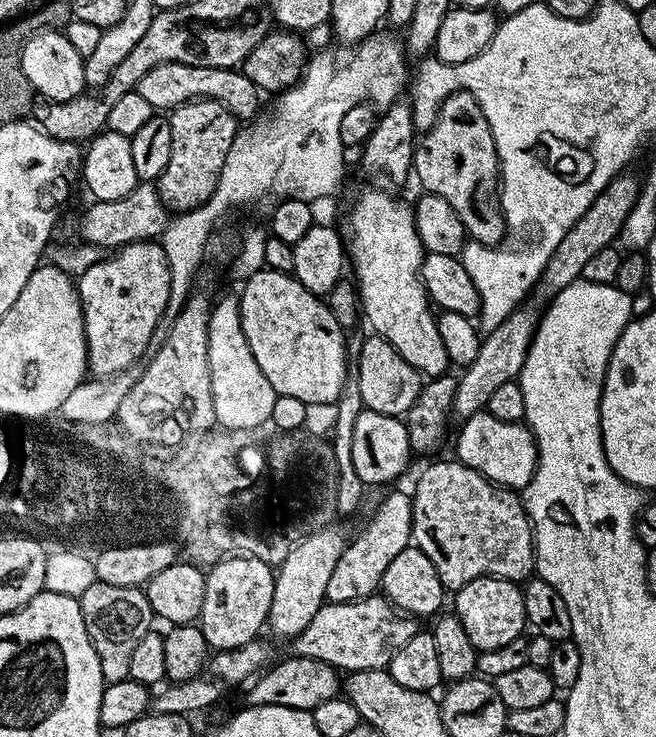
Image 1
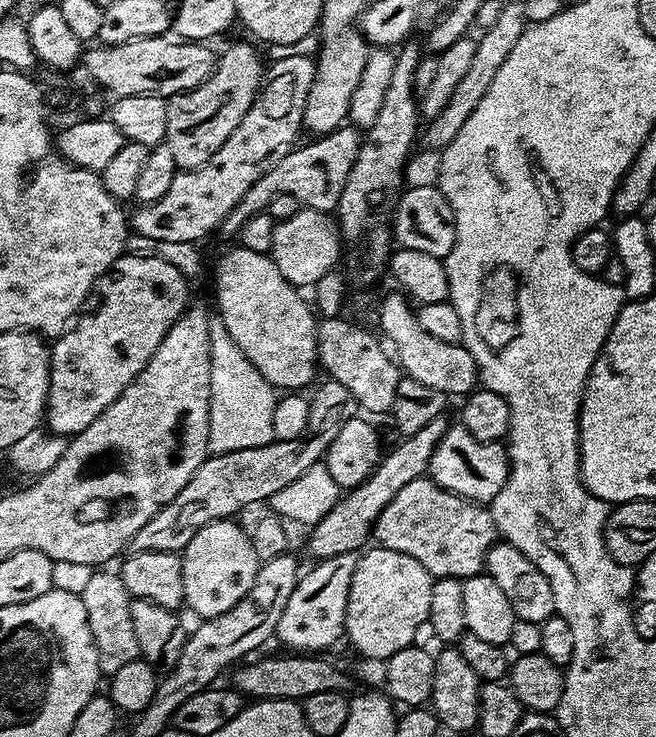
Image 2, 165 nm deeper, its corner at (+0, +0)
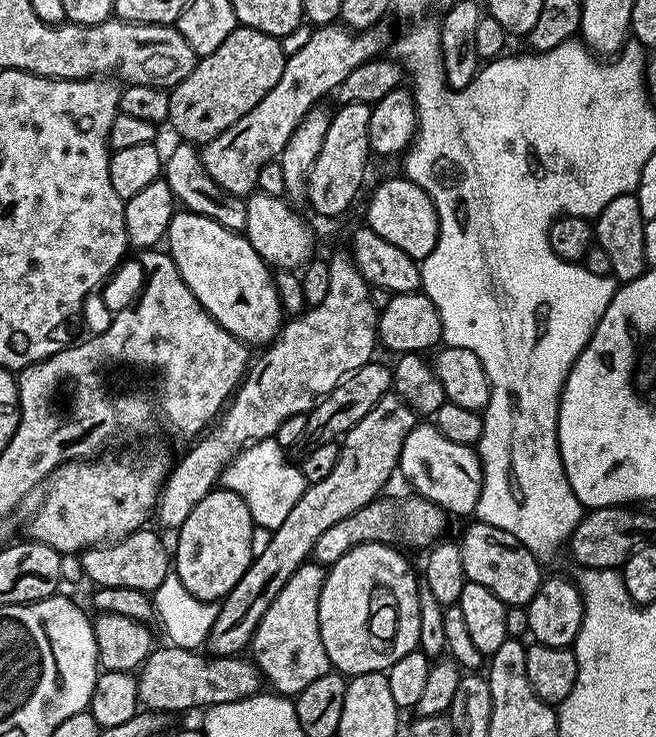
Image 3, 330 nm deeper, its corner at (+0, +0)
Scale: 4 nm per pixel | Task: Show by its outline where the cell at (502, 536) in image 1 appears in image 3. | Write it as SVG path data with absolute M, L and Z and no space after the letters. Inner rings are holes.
M408 494L405 500L384 499L371 500L369 504L362 506L362 510L350 514L350 518L342 518L342 522L329 526L318 537L311 559L321 566L331 566L334 562L338 562L342 554L346 554L351 548L356 548L360 544L396 546L399 545L399 540L404 544L409 544L412 548L427 550L445 535L444 527L447 526L449 517L444 509L430 502L425 496Z

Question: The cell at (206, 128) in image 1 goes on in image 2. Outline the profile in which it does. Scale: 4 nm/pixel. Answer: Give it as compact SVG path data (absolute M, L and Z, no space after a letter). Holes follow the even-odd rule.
M252 44L230 45L221 56L219 53L214 71L197 88L167 97L164 139L170 154L174 154L177 169L187 170L205 164L218 146L222 146L222 142L234 134L242 118L246 118L246 110L250 110L260 94L260 75L266 72L266 68L260 65L260 56L255 48L257 45Z

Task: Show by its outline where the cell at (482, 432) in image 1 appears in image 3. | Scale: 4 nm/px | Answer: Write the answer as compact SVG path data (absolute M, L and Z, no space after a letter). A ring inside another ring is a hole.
M417 423L414 430L402 442L402 454L400 455L399 475L408 479L408 484L413 493L418 496L425 496L430 502L444 509L445 513L456 516L471 517L476 510L478 494L482 492L482 466L480 465L480 453L475 447L467 448L458 442L450 442L438 429L435 423Z

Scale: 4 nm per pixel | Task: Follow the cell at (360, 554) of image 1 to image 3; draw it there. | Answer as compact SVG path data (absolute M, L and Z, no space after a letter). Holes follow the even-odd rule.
M305 562L282 586L278 598L270 602L270 610L258 622L250 645L250 659L260 669L261 677L273 684L281 696L295 698L310 682L322 678L330 671L326 646L322 644L322 634L318 624L318 598L326 572L315 562Z

